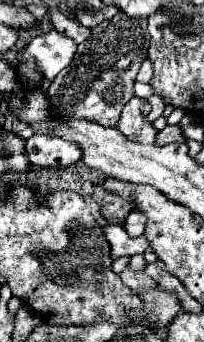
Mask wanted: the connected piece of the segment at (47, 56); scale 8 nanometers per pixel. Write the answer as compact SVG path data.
M49 31L43 35L37 35L25 45L25 49L17 51L17 59L23 61L23 53L29 53L35 57L37 67L43 71L45 81L51 83L59 71L63 71L75 57L77 43L69 41L63 33Z

